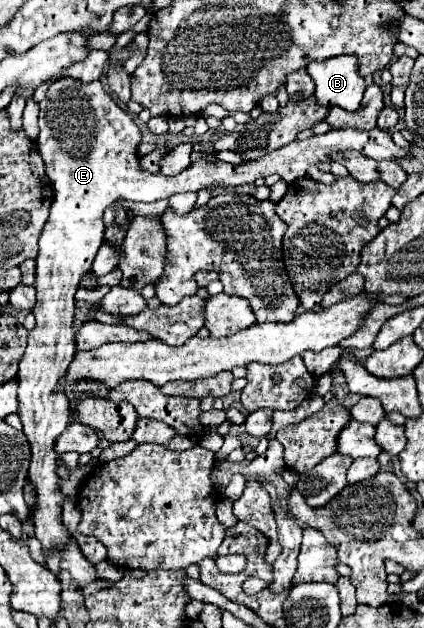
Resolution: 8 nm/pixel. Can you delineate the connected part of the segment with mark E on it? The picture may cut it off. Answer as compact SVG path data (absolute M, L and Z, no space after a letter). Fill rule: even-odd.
M62 77L58 81L52 81L48 87L48 93L44 97L44 101L40 103L40 135L36 139L38 145L38 153L44 159L46 165L46 175L52 183L52 191L54 191L54 199L52 199L52 207L50 207L50 217L46 221L46 227L40 235L38 247L40 253L36 257L36 305L32 309L34 317L36 317L36 327L28 333L28 345L24 351L24 357L20 359L20 371L18 371L18 415L20 421L24 425L24 435L30 441L32 447L32 463L30 463L30 471L28 471L28 479L34 487L34 509L32 509L32 521L34 521L34 537L42 543L42 551L46 555L46 567L58 577L60 575L60 561L64 555L64 545L72 539L70 531L66 529L66 525L62 523L62 503L66 499L66 495L60 491L60 477L56 473L58 465L58 453L54 451L56 439L66 431L66 427L70 425L70 401L64 393L64 379L66 379L66 371L74 359L74 351L76 351L76 343L74 343L74 329L72 329L72 319L74 319L74 291L80 283L80 279L84 277L86 271L90 271L92 261L102 245L104 239L104 209L110 207L116 199L126 199L126 201L158 201L158 199L168 199L172 193L188 193L188 191L198 191L204 189L208 185L220 183L224 187L238 187L238 185L246 185L246 183L254 183L258 177L268 177L272 173L278 173L286 183L294 183L298 179L302 179L308 171L308 167L330 159L328 155L332 153L344 153L344 151L360 151L362 155L382 161L382 159L398 159L404 157L408 151L400 149L394 145L392 137L388 131L382 129L370 129L366 133L356 131L356 129L342 129L342 131L328 131L324 135L312 135L304 141L292 141L288 145L284 145L282 149L276 149L270 155L264 155L256 161L248 161L244 165L230 165L224 161L204 161L198 159L194 161L188 169L184 169L182 173L174 175L174 177L166 177L162 173L158 175L146 175L138 169L138 153L136 147L140 143L140 129L136 127L136 123L132 121L132 117L120 109L114 99L104 91L100 81L92 81L92 83L82 83L78 79L72 77Z

